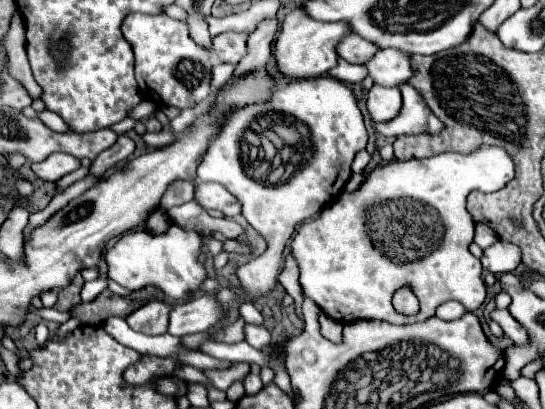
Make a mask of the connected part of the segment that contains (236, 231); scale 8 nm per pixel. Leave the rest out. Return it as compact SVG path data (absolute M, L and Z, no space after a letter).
M193 200L191 202L185 202L185 204L181 204L181 206L175 206L175 208L171 208L169 212L169 218L177 224L177 226L181 226L181 228L185 228L185 230L193 230L193 232L197 232L197 234L201 234L201 236L211 236L211 234L215 234L215 232L221 232L221 234L225 234L227 238L241 238L241 234L243 234L243 228L237 224L237 222L233 222L233 220L229 220L229 218L211 218L201 206L197 206Z

